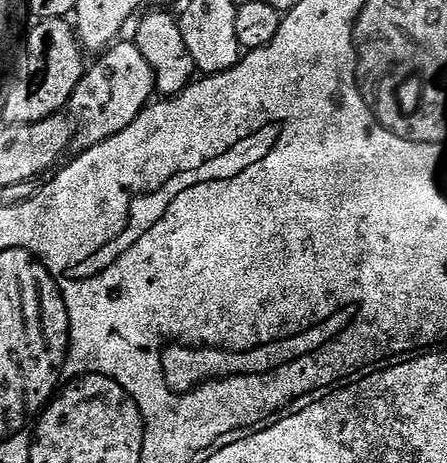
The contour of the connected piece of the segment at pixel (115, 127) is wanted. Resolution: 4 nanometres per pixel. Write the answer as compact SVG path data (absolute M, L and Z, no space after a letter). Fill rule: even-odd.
M120 40L96 59L79 85L75 85L75 93L71 93L67 108L68 114L75 117L75 149L78 154L121 133L148 106L156 92L153 70L136 42Z

